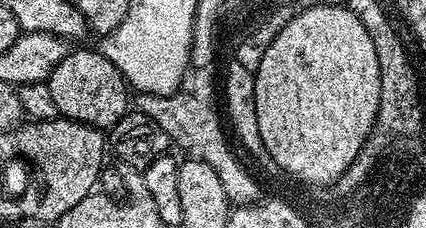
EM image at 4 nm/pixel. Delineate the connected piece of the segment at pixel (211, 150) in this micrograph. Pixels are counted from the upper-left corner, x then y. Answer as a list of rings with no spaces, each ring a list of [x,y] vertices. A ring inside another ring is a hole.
[[[178,91],[171,95],[142,93],[136,98],[135,105],[140,112],[155,119],[155,123],[159,123],[163,131],[167,131],[170,142],[176,148],[178,145],[192,160],[207,163],[207,167],[211,167],[215,175],[219,175],[219,183],[223,183],[223,191],[227,191],[230,202],[234,206],[253,204],[262,196],[262,186],[257,186],[256,179],[241,166],[240,159],[233,154],[233,149],[229,146],[230,138],[227,136],[226,126],[219,113],[219,118],[217,118],[216,111],[203,98],[185,92]],[[225,133],[227,138],[225,138]]]

